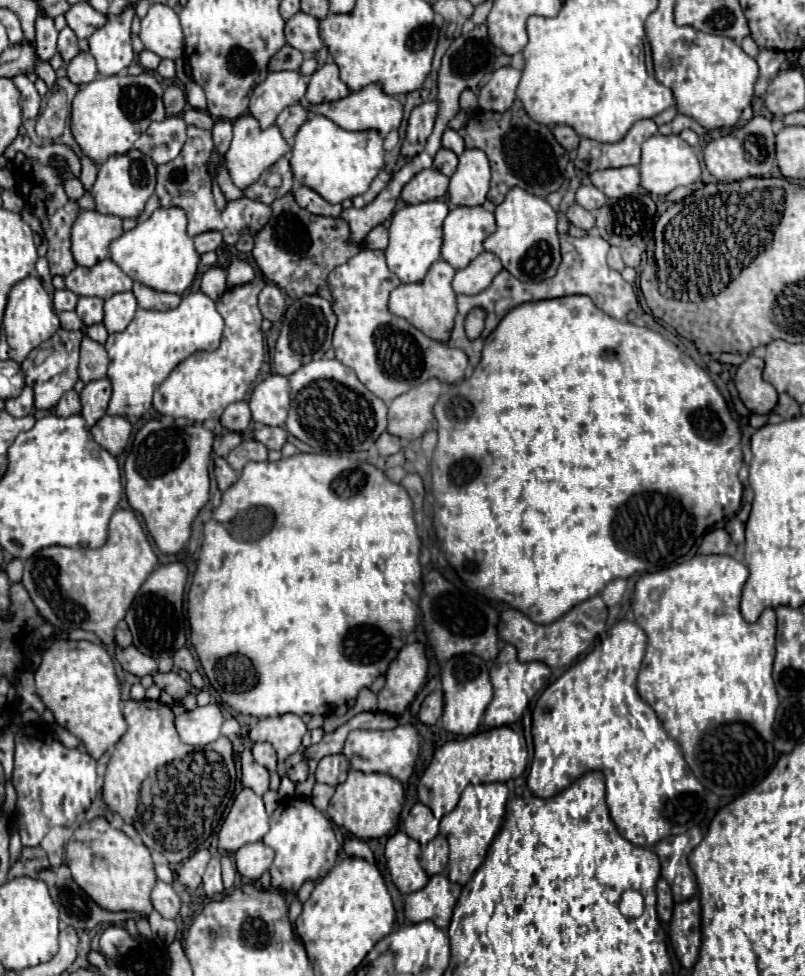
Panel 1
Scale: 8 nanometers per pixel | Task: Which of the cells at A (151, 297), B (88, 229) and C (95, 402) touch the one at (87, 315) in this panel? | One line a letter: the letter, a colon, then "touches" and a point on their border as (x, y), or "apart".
A: apart
B: apart
C: apart

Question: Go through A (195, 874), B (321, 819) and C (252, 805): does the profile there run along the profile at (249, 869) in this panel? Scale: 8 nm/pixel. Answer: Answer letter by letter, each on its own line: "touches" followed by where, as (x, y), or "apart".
A: apart
B: touches (272, 850)
C: touches (246, 843)

